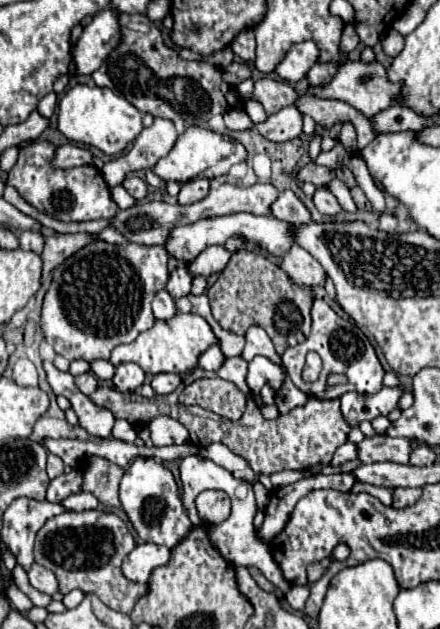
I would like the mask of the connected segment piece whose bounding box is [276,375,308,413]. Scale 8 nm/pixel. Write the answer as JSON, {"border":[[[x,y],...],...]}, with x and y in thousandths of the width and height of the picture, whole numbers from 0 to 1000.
{"border":[[[650,596],[650,599],[645,599],[645,609],[641,609],[641,615],[636,615],[636,622],[627,625],[627,644],[632,644],[636,657],[655,657],[655,653],[664,653],[664,650],[673,650],[673,647],[686,647],[695,638],[700,638],[700,628],[686,625],[686,622],[659,606],[659,599]]]}

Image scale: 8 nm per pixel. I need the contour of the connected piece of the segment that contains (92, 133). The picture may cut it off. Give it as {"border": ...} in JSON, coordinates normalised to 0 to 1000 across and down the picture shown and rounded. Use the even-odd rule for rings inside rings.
{"border":[[[168,135],[136,154],[136,164],[132,164],[132,205],[150,221],[159,221],[168,227],[209,231],[209,234],[227,237],[241,246],[268,246],[323,208],[323,180],[300,164],[291,164],[277,154],[259,151],[241,138]],[[286,173],[291,173],[291,224],[282,221],[282,211],[277,211],[277,205],[282,205],[277,192],[286,192],[286,180],[277,180],[277,176],[286,176]]]}

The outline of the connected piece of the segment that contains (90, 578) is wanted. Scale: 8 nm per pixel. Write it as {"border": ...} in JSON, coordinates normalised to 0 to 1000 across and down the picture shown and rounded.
{"border":[[[145,812],[141,819],[109,825],[86,844],[77,889],[127,914],[132,940],[141,946],[159,943],[164,936],[218,943],[250,968],[295,975],[314,952],[336,940],[336,930],[291,924],[273,905],[277,889],[305,870],[305,854],[268,819],[241,812]]]}

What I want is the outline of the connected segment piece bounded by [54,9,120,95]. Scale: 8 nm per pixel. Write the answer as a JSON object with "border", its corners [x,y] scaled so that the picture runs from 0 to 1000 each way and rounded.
{"border":[[[232,14],[214,24],[214,30],[191,43],[177,68],[159,75],[159,91],[168,97],[168,116],[145,116],[127,126],[123,145],[136,151],[155,138],[168,119],[205,119],[214,116],[232,97],[250,87],[250,81],[273,65],[268,24],[255,14]]]}

